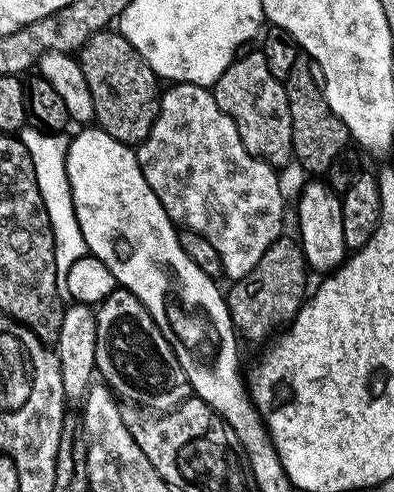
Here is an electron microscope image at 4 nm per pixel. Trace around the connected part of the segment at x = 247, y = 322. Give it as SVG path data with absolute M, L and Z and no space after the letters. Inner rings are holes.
M281 239L273 243L248 274L231 282L232 290L227 290L228 310L232 312L232 326L237 334L245 342L267 342L273 334L283 330L294 320L306 300L304 284L308 277L310 273L304 264L304 253L295 240Z

